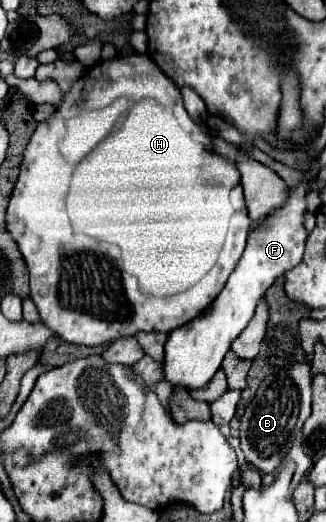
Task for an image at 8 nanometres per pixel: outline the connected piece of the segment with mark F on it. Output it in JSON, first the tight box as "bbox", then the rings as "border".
{"bbox":[163,181,309,389],"border":[[[301,181],[297,187],[289,187],[289,199],[281,207],[273,209],[267,217],[255,223],[253,231],[249,233],[245,253],[235,271],[231,273],[225,289],[217,295],[217,299],[199,317],[169,333],[163,363],[165,379],[169,383],[183,385],[187,389],[205,387],[205,383],[209,383],[209,379],[221,367],[221,361],[225,353],[231,349],[231,343],[251,321],[257,301],[283,273],[301,263],[307,239],[303,217],[307,211],[305,197],[309,189],[309,181]]]}

